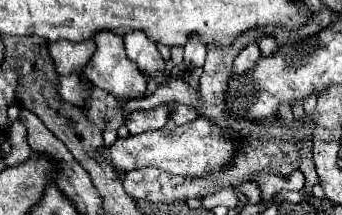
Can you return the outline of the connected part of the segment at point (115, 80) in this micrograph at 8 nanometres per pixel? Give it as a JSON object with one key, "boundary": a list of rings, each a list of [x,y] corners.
{"boundary":[[[99,31],[93,35],[93,43],[97,49],[95,49],[91,61],[83,69],[83,75],[87,77],[87,81],[93,83],[95,87],[105,89],[107,93],[111,93],[115,97],[141,97],[147,87],[147,81],[145,81],[145,75],[139,71],[139,67],[131,59],[127,59],[125,47],[123,47],[123,37],[119,37],[113,31]]]}

